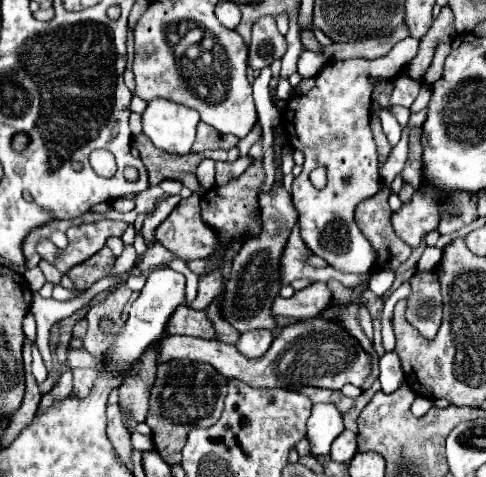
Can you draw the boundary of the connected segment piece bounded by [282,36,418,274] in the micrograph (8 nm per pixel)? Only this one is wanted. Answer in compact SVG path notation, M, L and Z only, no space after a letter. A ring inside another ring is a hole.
M408 36L386 56L376 60L354 58L328 62L316 76L316 86L308 94L294 96L294 100L288 100L286 104L282 116L284 128L290 144L304 154L302 174L292 182L292 200L298 210L300 234L314 254L340 272L366 274L374 268L374 248L354 222L356 204L374 196L380 184L378 154L370 130L372 82L368 78L378 76L390 80L402 74L416 52L418 42ZM318 166L328 170L328 184L322 190L316 190L308 180L308 174ZM344 178L350 178L350 182L344 184Z

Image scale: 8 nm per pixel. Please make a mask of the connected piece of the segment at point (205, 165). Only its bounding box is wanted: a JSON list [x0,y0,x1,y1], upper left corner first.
[198,160,214,188]

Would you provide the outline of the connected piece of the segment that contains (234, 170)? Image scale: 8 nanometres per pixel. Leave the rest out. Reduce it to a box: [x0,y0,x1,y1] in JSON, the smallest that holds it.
[216,156,252,186]

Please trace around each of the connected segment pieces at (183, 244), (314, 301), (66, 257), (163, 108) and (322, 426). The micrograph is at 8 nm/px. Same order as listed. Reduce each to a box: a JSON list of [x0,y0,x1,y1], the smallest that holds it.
[[156,194,218,262],[270,282,332,320],[54,220,126,274],[142,98,198,154],[308,404,344,454]]

